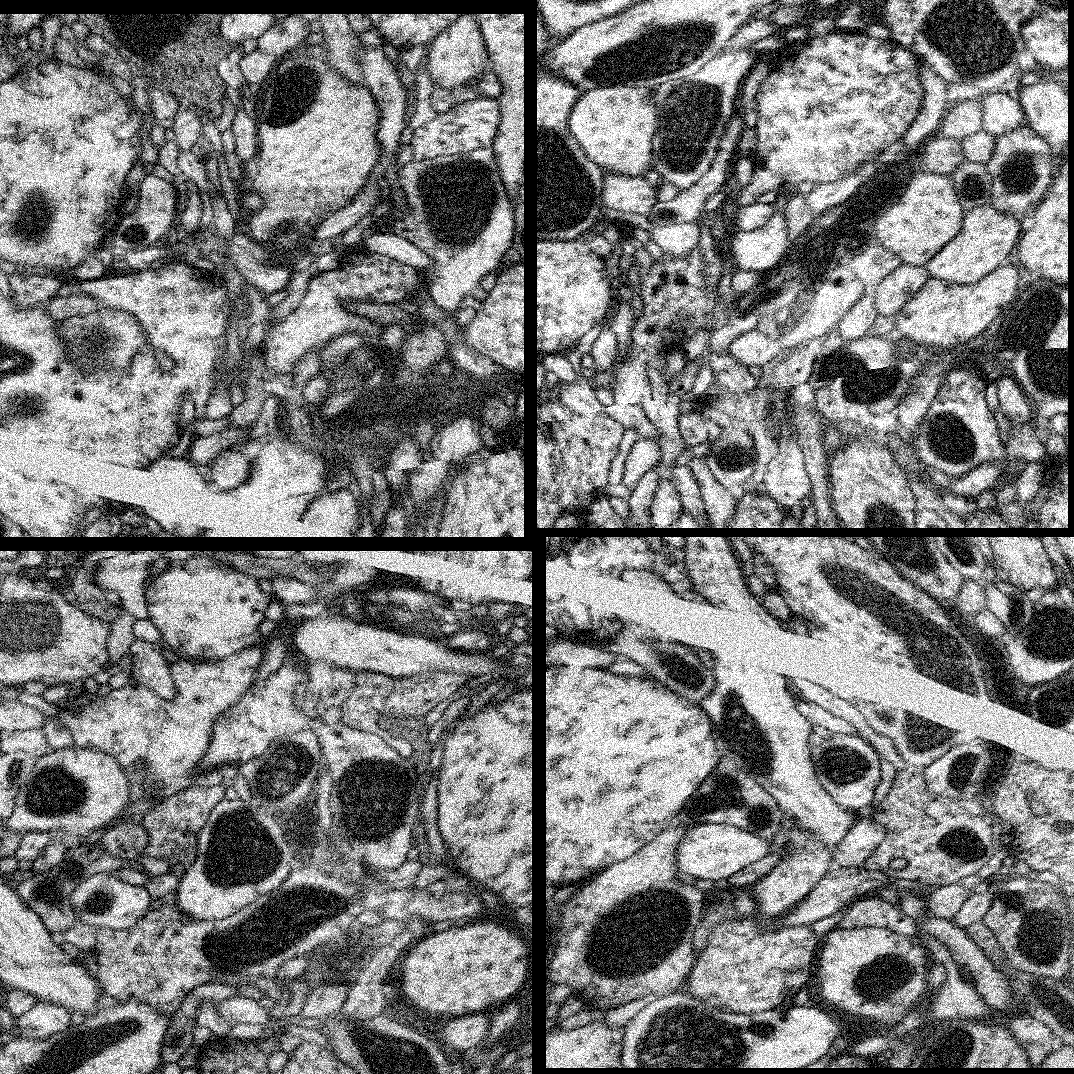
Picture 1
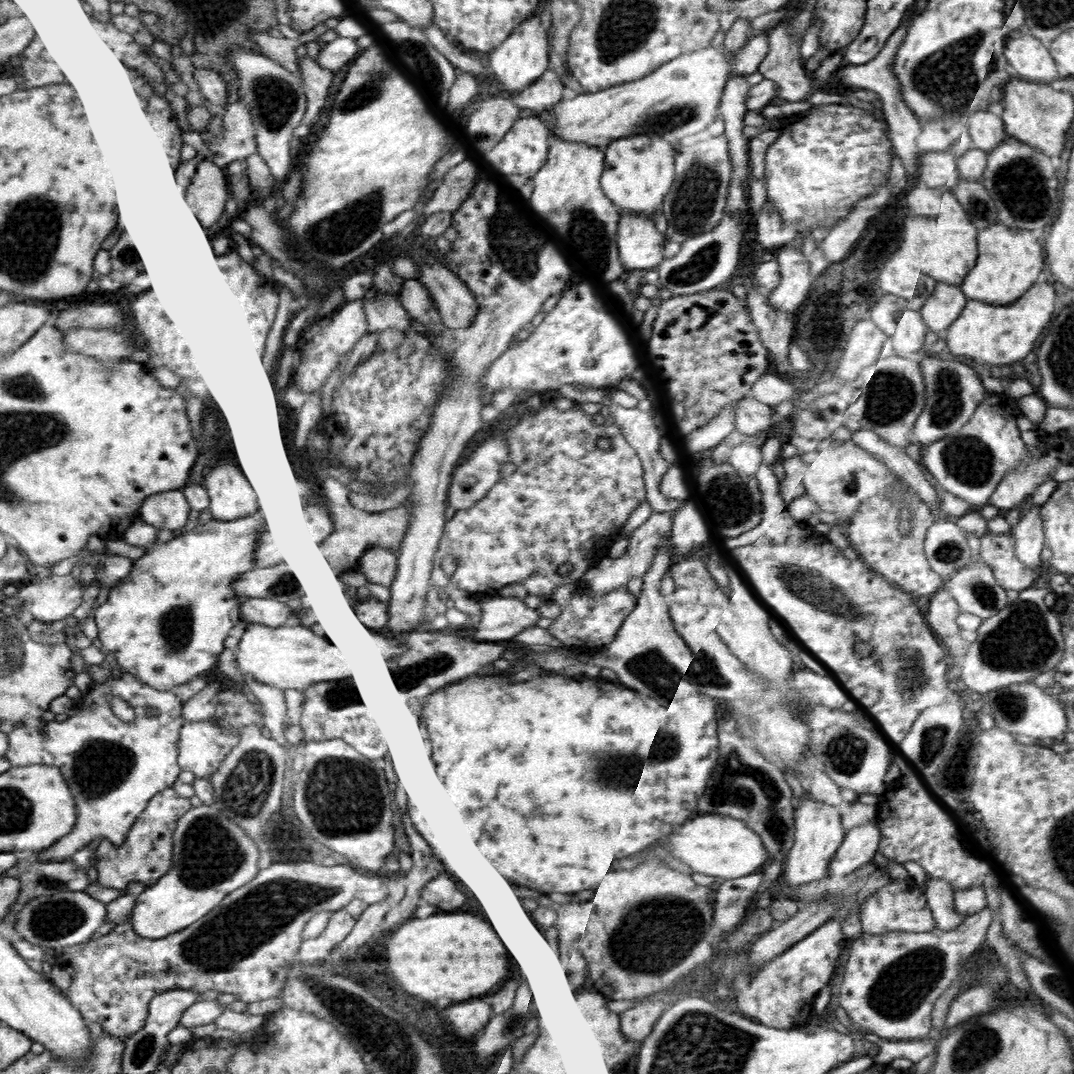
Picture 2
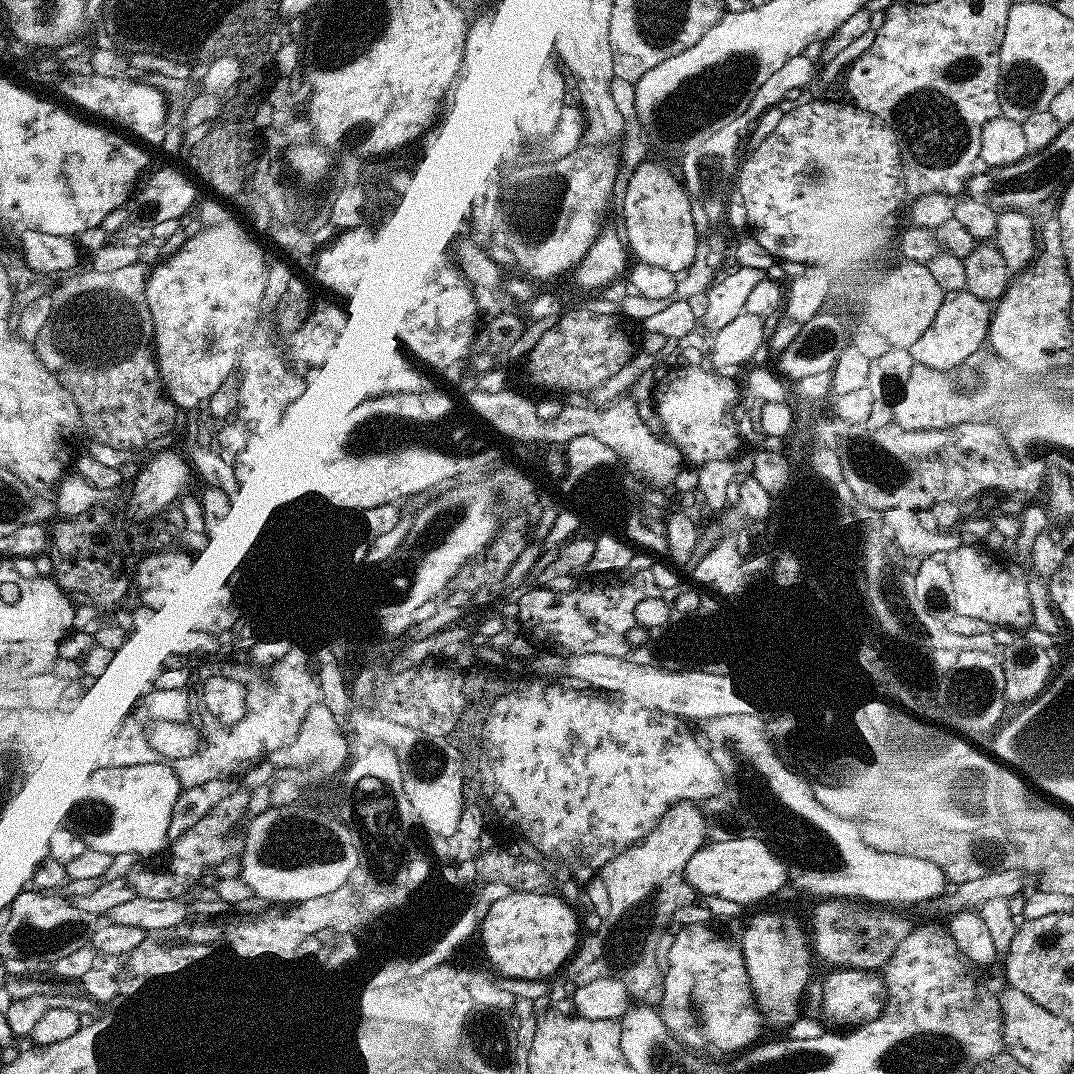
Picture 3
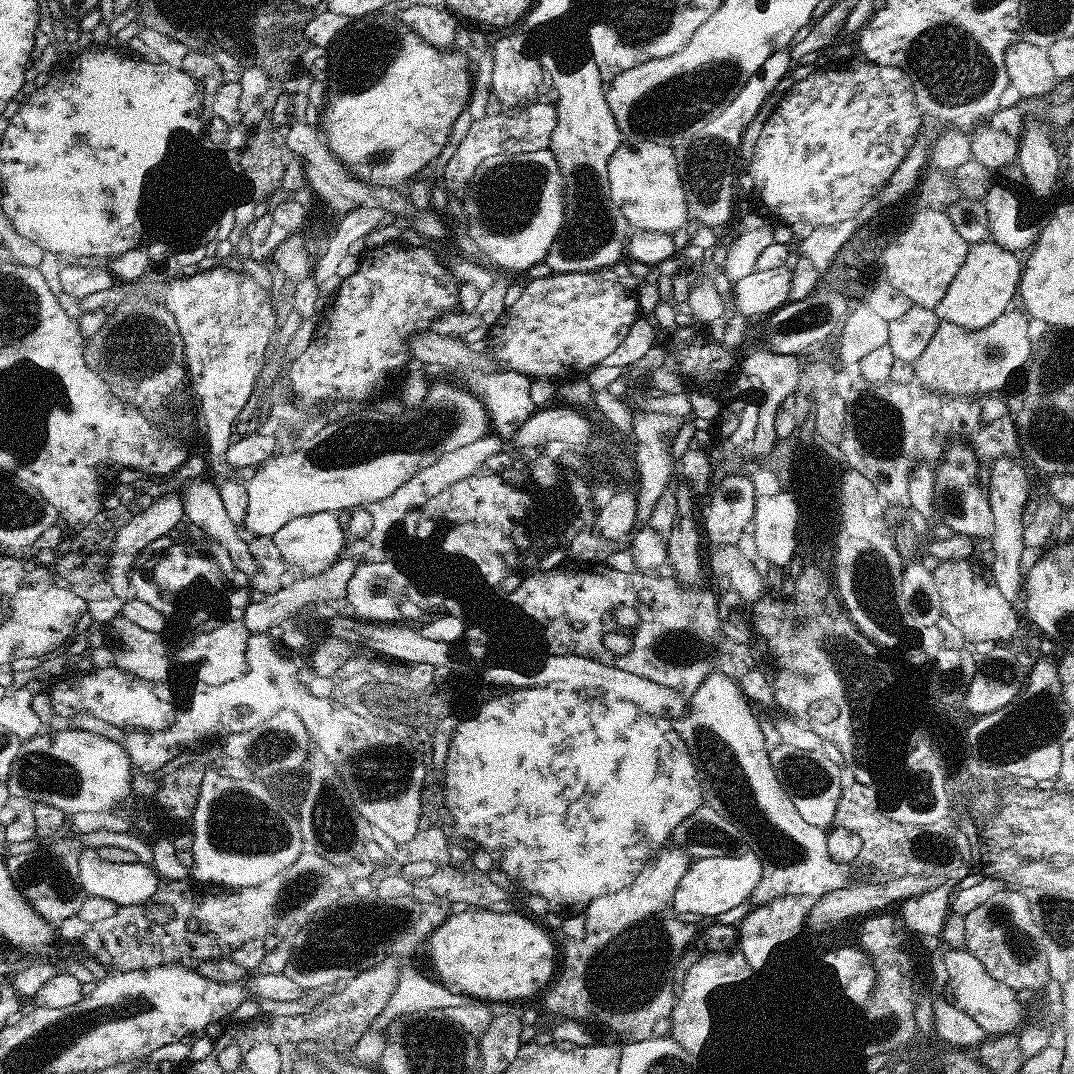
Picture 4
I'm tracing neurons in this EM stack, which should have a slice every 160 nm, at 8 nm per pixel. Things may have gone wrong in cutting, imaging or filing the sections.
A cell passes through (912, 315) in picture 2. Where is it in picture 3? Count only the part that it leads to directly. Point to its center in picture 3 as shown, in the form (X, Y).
(856, 406)

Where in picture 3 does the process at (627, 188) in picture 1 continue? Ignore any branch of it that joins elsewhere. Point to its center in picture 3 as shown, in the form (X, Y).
(653, 283)

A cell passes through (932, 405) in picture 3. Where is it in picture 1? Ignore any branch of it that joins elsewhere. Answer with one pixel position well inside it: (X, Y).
(951, 314)

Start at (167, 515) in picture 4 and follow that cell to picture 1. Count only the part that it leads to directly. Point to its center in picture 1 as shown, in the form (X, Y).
(123, 571)

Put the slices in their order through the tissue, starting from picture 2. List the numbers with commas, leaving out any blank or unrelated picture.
2, 1, 4, 3

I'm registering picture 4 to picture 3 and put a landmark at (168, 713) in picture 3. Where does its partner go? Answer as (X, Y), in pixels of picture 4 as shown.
(121, 685)

